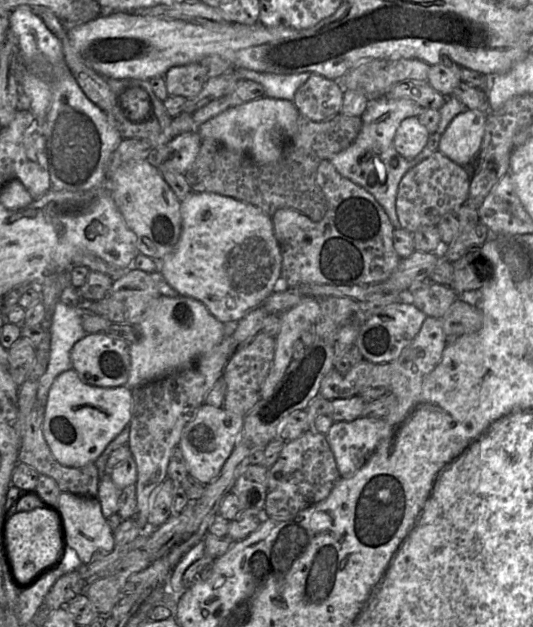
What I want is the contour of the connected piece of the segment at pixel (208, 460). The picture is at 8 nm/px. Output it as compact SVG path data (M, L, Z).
M203 403L184 427L178 444L188 474L205 486L215 480L236 446L243 423L244 416Z

